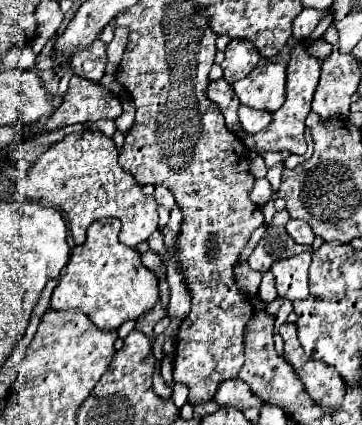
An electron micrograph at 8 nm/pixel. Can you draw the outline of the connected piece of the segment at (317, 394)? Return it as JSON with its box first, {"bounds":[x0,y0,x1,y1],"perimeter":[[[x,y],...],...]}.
{"bounds":[279,324,345,408],"perimeter":[[[283,324],[279,334],[285,342],[285,358],[303,380],[309,396],[321,408],[335,408],[341,404],[345,396],[345,382],[337,374],[337,370],[325,362],[309,360],[297,340],[295,324]]]}

